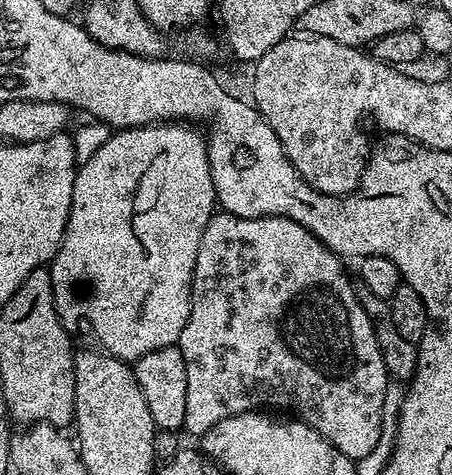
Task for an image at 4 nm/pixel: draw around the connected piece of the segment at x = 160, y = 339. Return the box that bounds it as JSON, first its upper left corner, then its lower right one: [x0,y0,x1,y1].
[48,123,218,363]

